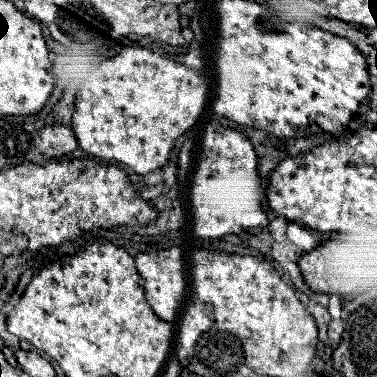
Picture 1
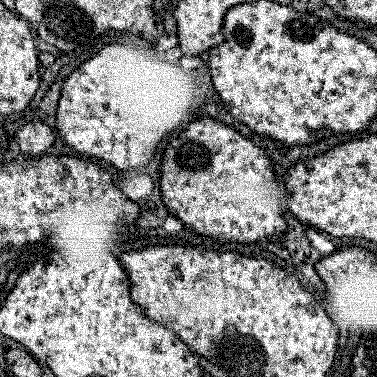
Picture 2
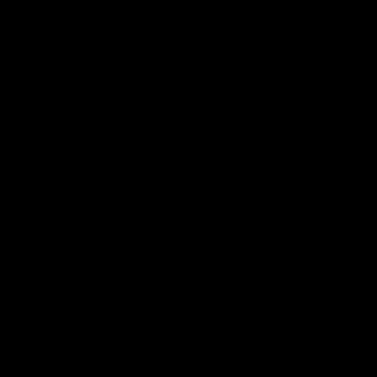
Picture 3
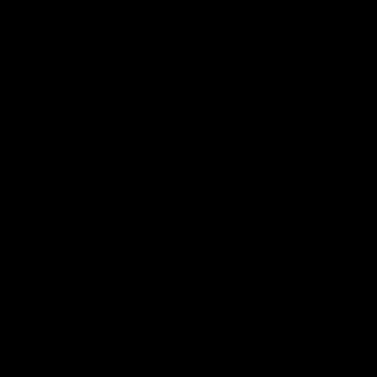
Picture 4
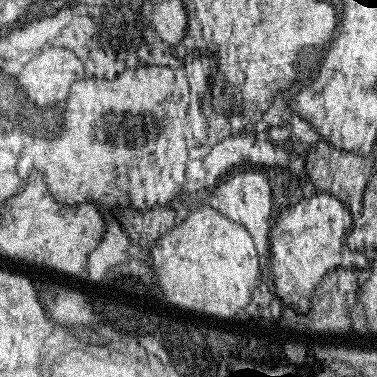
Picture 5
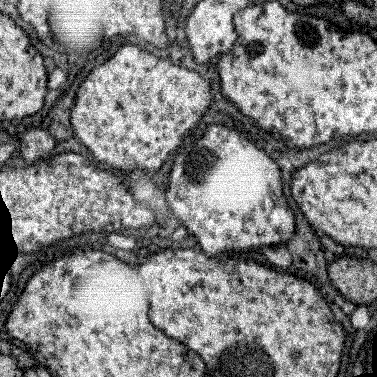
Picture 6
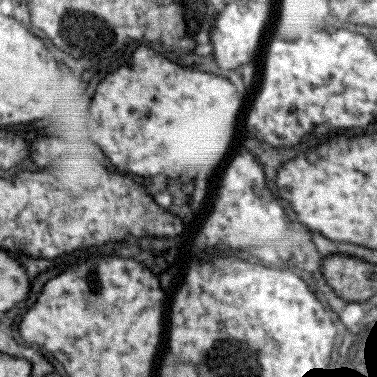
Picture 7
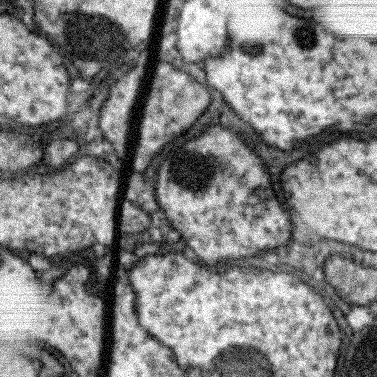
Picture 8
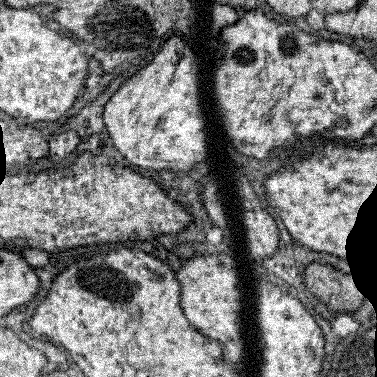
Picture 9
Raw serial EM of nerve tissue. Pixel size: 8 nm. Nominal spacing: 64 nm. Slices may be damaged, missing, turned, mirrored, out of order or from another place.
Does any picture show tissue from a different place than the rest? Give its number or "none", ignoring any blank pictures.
5

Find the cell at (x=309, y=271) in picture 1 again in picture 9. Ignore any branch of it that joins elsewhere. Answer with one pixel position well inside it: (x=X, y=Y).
(x=341, y=293)

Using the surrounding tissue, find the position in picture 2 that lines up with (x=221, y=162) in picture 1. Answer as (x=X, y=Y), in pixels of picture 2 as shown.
(x=238, y=165)

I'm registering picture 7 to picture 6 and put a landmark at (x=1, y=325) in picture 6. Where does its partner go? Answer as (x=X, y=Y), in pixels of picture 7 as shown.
(x=11, y=328)

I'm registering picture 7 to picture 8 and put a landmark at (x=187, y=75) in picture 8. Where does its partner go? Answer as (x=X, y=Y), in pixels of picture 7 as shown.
(x=226, y=83)

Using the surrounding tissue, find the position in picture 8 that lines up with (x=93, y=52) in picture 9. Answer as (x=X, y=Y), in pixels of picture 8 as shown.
(x=73, y=61)

